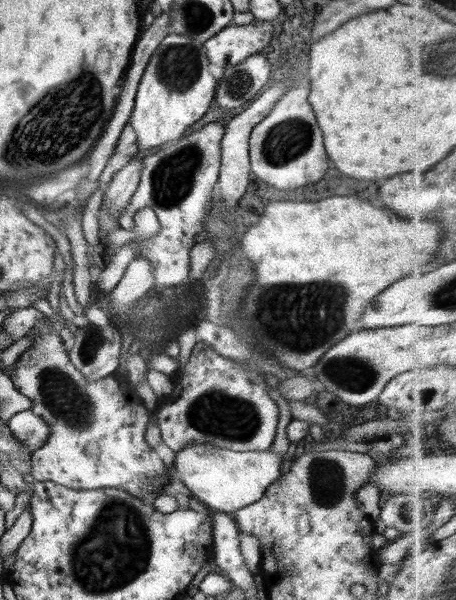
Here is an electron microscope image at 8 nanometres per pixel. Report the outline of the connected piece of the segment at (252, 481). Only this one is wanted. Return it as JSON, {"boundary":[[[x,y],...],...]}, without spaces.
{"boundary":[[[211,444],[187,445],[177,451],[173,462],[174,473],[169,483],[180,480],[199,501],[213,511],[232,515],[237,509],[261,499],[265,490],[281,477],[283,458],[270,450],[238,452],[213,447]]]}

